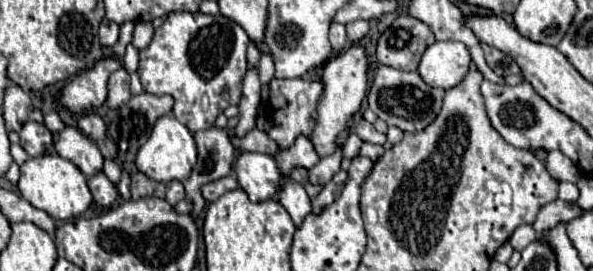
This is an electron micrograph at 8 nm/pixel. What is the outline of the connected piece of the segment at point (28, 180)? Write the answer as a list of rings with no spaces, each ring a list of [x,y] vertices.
[[[47,155],[47,157],[33,157],[21,165],[21,179],[17,183],[19,193],[37,209],[49,213],[53,219],[71,219],[85,213],[93,201],[91,191],[87,187],[85,175],[61,155]]]

